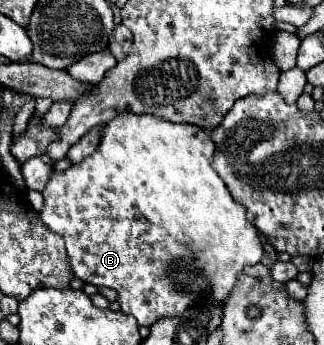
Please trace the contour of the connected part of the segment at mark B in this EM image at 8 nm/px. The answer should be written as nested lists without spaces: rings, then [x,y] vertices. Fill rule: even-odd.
[[[121,113],[105,125],[99,149],[93,155],[85,157],[77,165],[71,165],[67,171],[53,171],[49,183],[43,189],[45,205],[39,211],[39,219],[47,225],[49,231],[53,231],[53,233],[57,233],[65,239],[65,247],[67,247],[67,255],[69,255],[69,267],[71,267],[73,275],[77,279],[85,281],[85,283],[105,285],[105,287],[115,289],[117,295],[119,295],[117,297],[119,307],[121,307],[119,311],[133,315],[137,319],[137,323],[143,325],[143,327],[151,327],[155,321],[165,319],[165,317],[181,317],[187,309],[191,309],[199,299],[205,299],[205,297],[223,305],[229,299],[229,295],[231,295],[231,291],[233,291],[233,287],[239,279],[239,273],[243,273],[243,269],[247,265],[261,263],[261,259],[265,255],[257,227],[253,227],[245,219],[245,207],[235,203],[225,181],[211,167],[213,155],[215,155],[215,145],[211,141],[211,137],[197,125],[171,123],[171,121],[165,121],[165,119],[149,117],[149,115]]]

